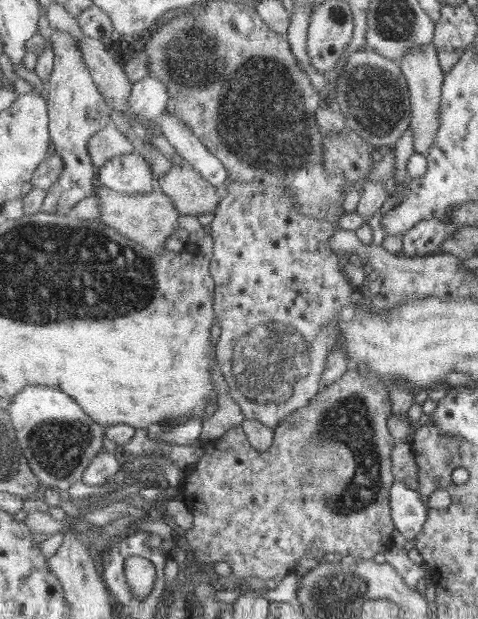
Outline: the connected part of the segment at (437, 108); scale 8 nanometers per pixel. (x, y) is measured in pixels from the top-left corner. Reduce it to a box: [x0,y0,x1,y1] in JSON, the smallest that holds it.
[399,43,445,157]

